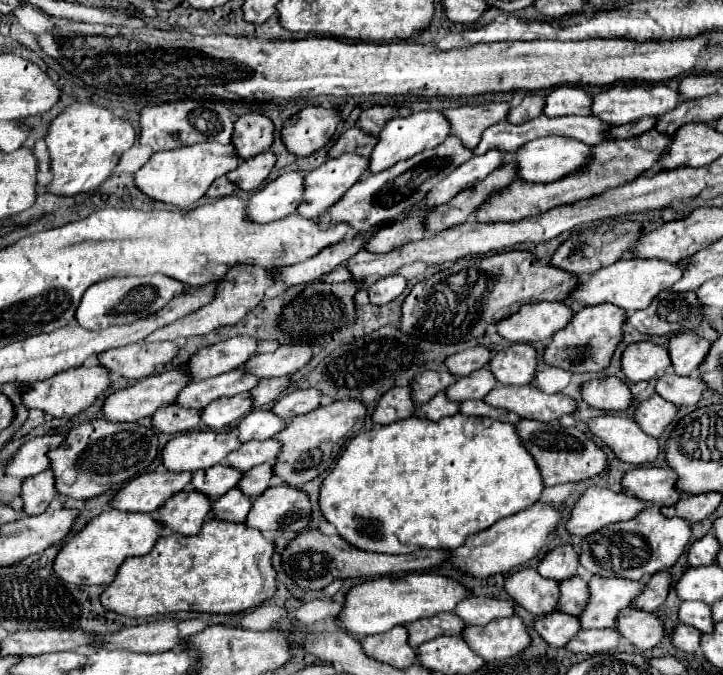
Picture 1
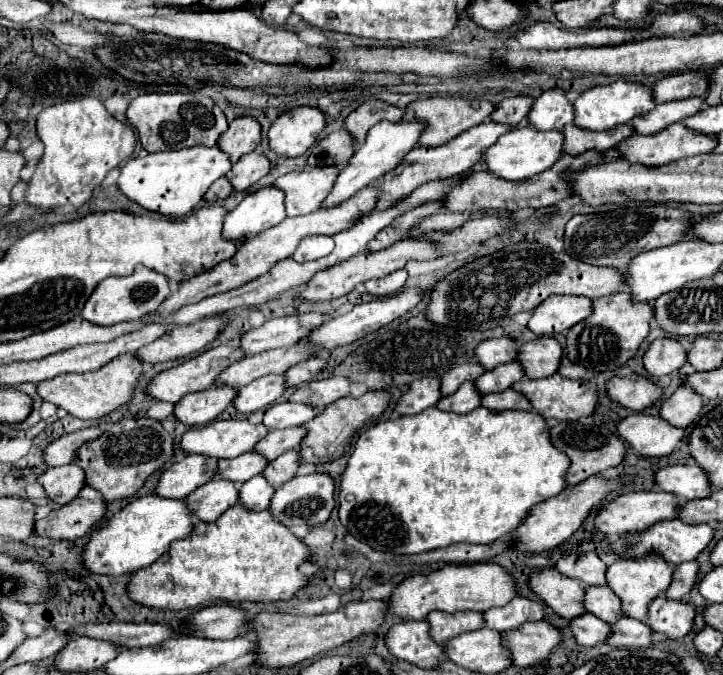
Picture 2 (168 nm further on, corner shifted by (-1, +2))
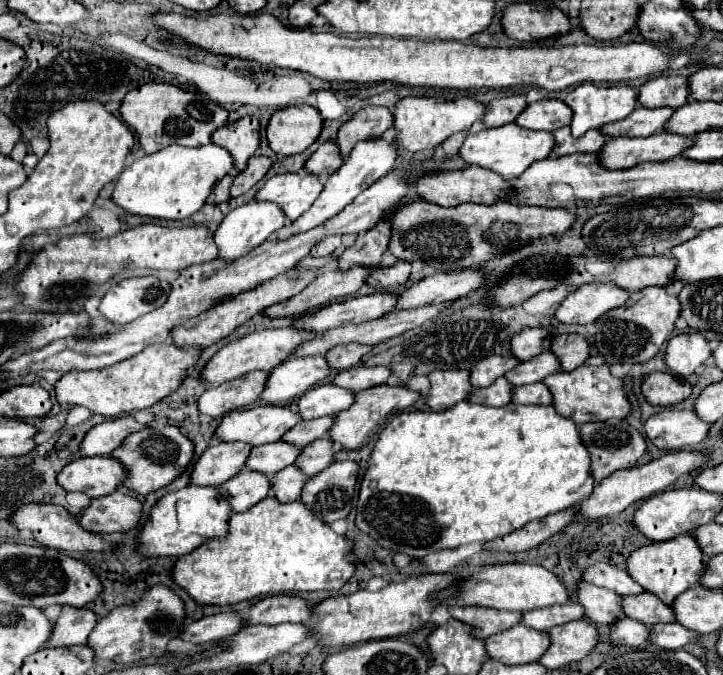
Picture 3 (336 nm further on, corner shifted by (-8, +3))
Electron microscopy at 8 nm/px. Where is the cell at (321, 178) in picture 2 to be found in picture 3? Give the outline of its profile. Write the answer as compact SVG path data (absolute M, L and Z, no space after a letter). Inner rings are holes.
M281 173L265 181L257 191L255 199L271 201L279 205L287 221L295 221L303 215L311 203L323 191L323 183L317 175L311 173Z

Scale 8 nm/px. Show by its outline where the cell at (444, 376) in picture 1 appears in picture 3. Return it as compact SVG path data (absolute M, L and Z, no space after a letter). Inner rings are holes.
M489 355L487 359L479 361L473 367L471 383L473 387L489 387L497 377L505 375L507 371L511 371L511 367L517 367L517 365L519 365L519 359L513 355Z

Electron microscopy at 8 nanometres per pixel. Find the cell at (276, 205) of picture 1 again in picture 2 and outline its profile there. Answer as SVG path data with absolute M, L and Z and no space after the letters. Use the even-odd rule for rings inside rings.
M264 186L248 194L224 220L224 238L246 238L264 232L286 218L284 192L276 186Z

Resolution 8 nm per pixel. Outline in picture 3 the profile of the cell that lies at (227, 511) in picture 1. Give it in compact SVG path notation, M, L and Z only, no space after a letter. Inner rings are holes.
M297 465L285 467L273 477L273 497L279 499L281 503L297 501L301 497L305 483L307 483L307 475Z

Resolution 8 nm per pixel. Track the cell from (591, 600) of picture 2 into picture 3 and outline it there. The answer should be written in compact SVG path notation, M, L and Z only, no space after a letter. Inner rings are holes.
M643 593L643 595L629 595L623 597L623 613L631 619L639 619L641 623L655 625L655 623L673 623L675 613L671 605L665 605L657 595Z

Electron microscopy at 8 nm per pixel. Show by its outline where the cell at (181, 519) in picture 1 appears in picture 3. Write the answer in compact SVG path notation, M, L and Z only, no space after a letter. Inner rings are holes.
M243 469L235 477L231 477L227 483L223 483L221 491L223 495L227 495L227 499L231 499L233 511L237 513L247 511L249 507L253 507L255 503L259 503L261 499L269 495L271 477L251 469Z

